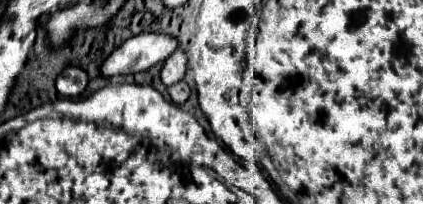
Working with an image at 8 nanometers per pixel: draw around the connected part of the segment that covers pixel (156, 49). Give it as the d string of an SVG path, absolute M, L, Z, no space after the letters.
M141 33L137 37L127 39L113 51L113 55L103 61L101 75L113 77L147 71L149 67L165 61L177 47L179 43L169 35Z

